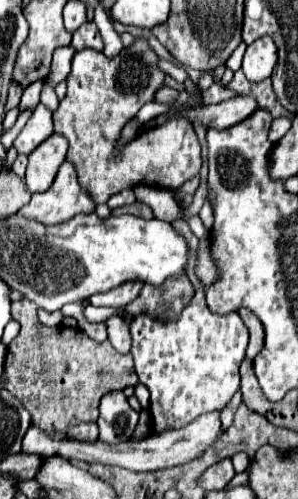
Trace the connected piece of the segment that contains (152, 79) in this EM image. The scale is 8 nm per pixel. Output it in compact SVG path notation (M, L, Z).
M144 37L134 39L134 43L130 47L124 47L116 57L106 57L102 51L96 51L96 49L82 49L82 51L76 51L72 59L72 71L66 77L66 85L68 85L66 97L62 99L60 107L54 111L54 131L66 135L66 139L70 141L66 161L74 165L80 187L88 191L94 203L106 203L110 195L126 187L134 187L136 183L176 189L200 171L200 165L202 165L200 145L198 145L192 123L183 117L172 117L160 126L139 133L134 141L130 141L124 149L120 149L120 153L116 151L116 141L120 137L122 127L138 113L138 109L144 103L152 101L156 91L164 85L166 73L158 67L158 61L160 57L156 55L156 51L150 47L150 43Z

